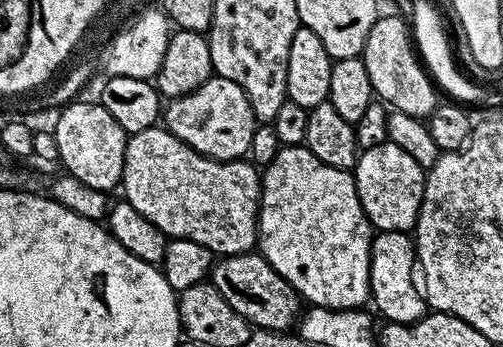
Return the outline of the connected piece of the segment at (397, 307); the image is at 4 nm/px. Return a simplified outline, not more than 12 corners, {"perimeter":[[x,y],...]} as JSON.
{"perimeter":[[380,230],[370,243],[370,298],[386,322],[427,313],[414,239]]}

